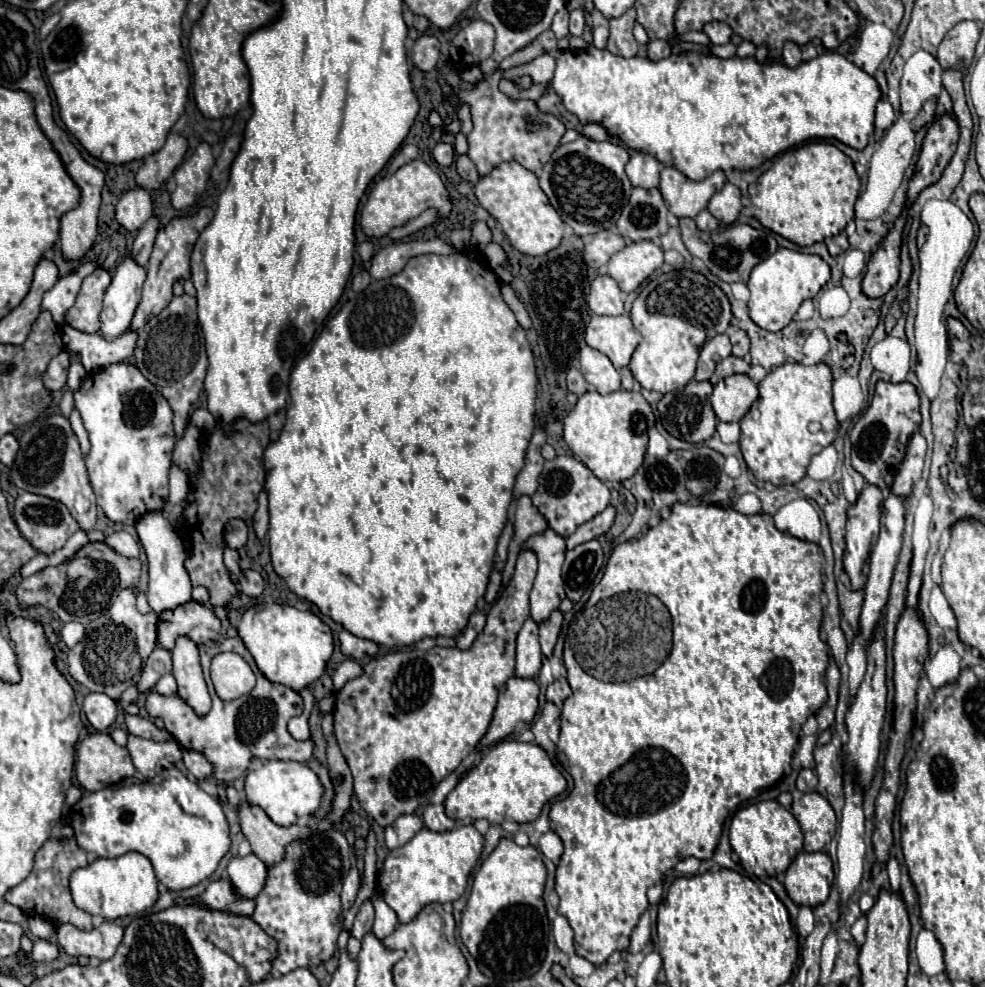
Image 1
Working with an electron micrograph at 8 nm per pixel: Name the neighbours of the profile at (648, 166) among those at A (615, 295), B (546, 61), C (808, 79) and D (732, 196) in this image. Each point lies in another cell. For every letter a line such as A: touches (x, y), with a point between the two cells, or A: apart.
A: apart
B: apart
C: touches (648, 152)
D: apart

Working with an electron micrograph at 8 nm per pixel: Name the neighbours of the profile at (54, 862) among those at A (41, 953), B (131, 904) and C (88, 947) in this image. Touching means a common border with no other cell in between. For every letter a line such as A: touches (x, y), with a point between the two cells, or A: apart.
A: apart
B: touches (71, 891)
C: touches (75, 926)

